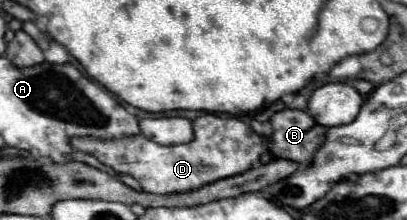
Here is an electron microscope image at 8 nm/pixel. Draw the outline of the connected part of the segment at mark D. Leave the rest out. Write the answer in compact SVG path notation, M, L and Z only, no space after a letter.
M201 114L191 124L193 124L193 140L181 146L161 146L141 134L113 138L113 140L83 136L83 138L71 138L69 144L73 150L83 150L93 154L101 164L113 168L117 174L121 172L131 174L141 184L143 192L153 192L153 194L189 192L201 188L203 184L243 174L251 170L259 162L259 156L265 152L265 140L239 118Z

